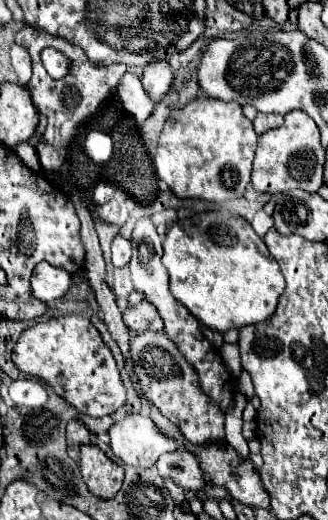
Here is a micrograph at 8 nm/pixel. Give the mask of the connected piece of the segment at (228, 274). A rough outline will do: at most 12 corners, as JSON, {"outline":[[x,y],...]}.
{"outline":[[225,209],[171,225],[173,297],[219,333],[269,319],[279,265]]}

